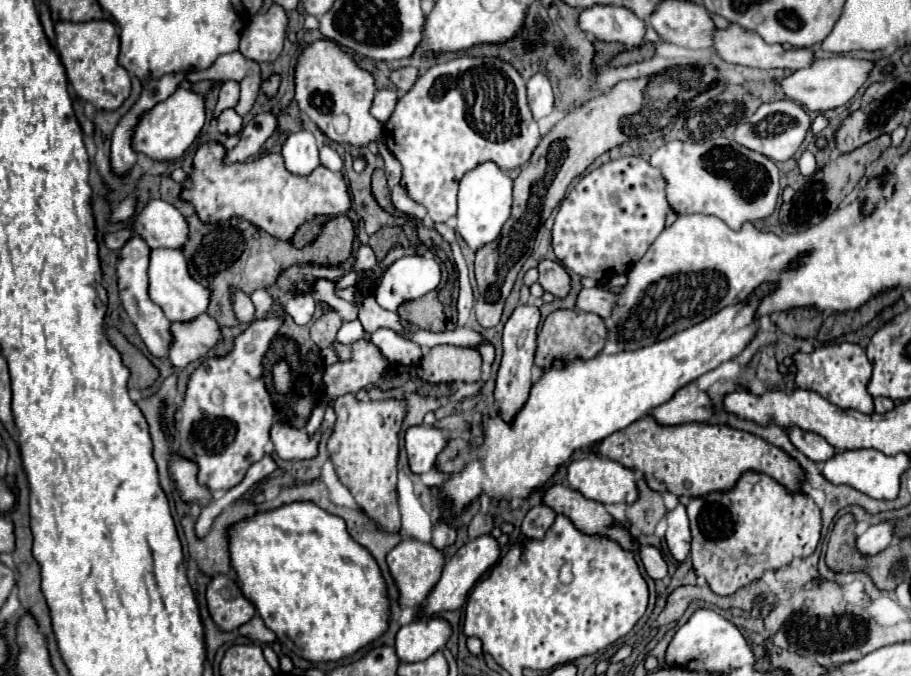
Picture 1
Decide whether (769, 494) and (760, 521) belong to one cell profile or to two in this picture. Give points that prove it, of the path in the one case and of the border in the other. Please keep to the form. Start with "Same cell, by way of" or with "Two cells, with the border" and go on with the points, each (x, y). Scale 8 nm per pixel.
Same cell, by way of (766, 508)

